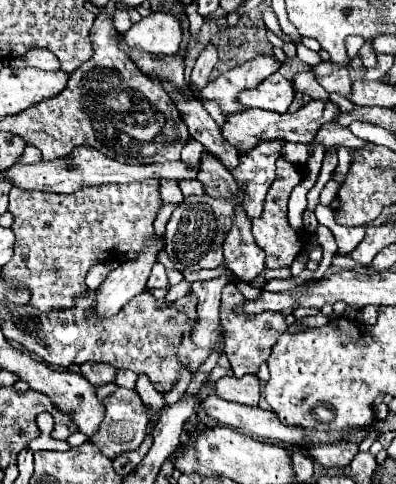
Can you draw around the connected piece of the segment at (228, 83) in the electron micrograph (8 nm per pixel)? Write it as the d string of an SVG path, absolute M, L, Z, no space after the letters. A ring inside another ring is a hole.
M259 54L253 60L247 60L241 66L235 66L233 70L221 74L217 80L209 82L201 90L201 96L203 96L203 100L217 102L225 116L231 112L239 112L243 108L239 108L239 104L235 104L235 96L243 88L255 88L255 84L261 84L267 76L275 74L279 70L279 66L281 66L281 62L277 58Z

